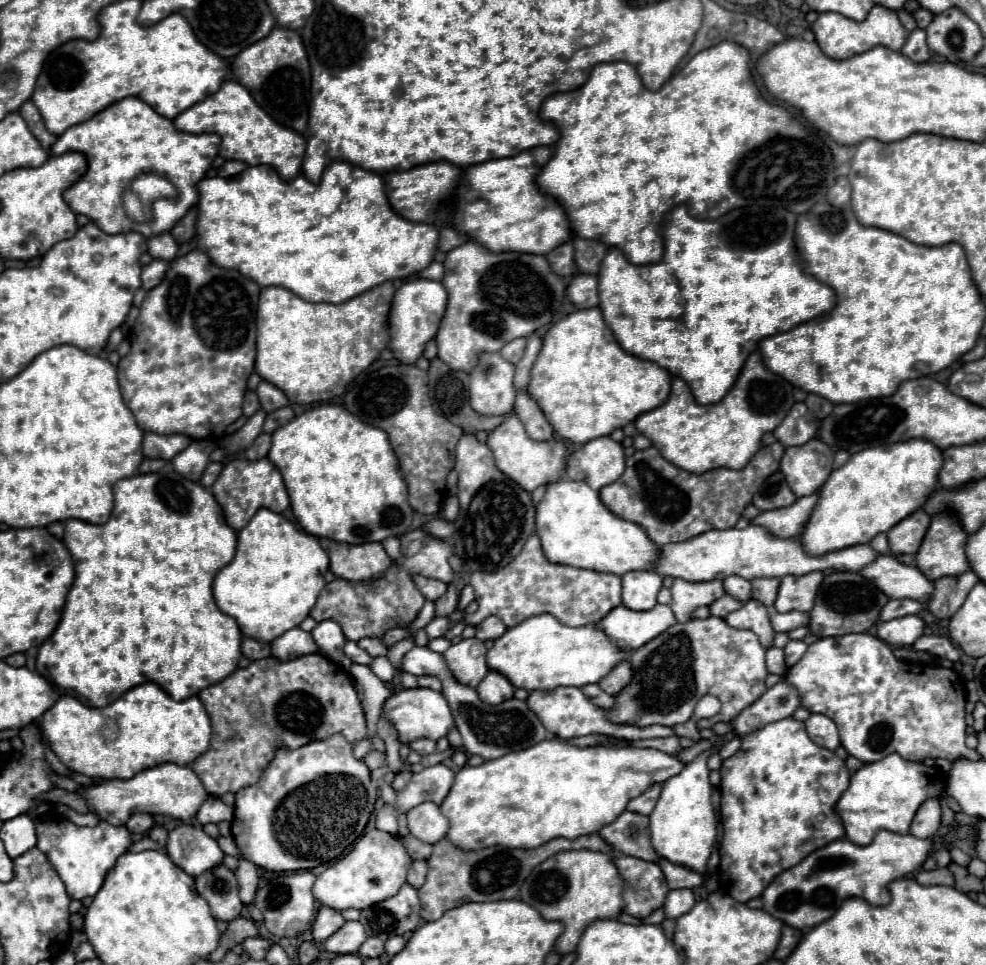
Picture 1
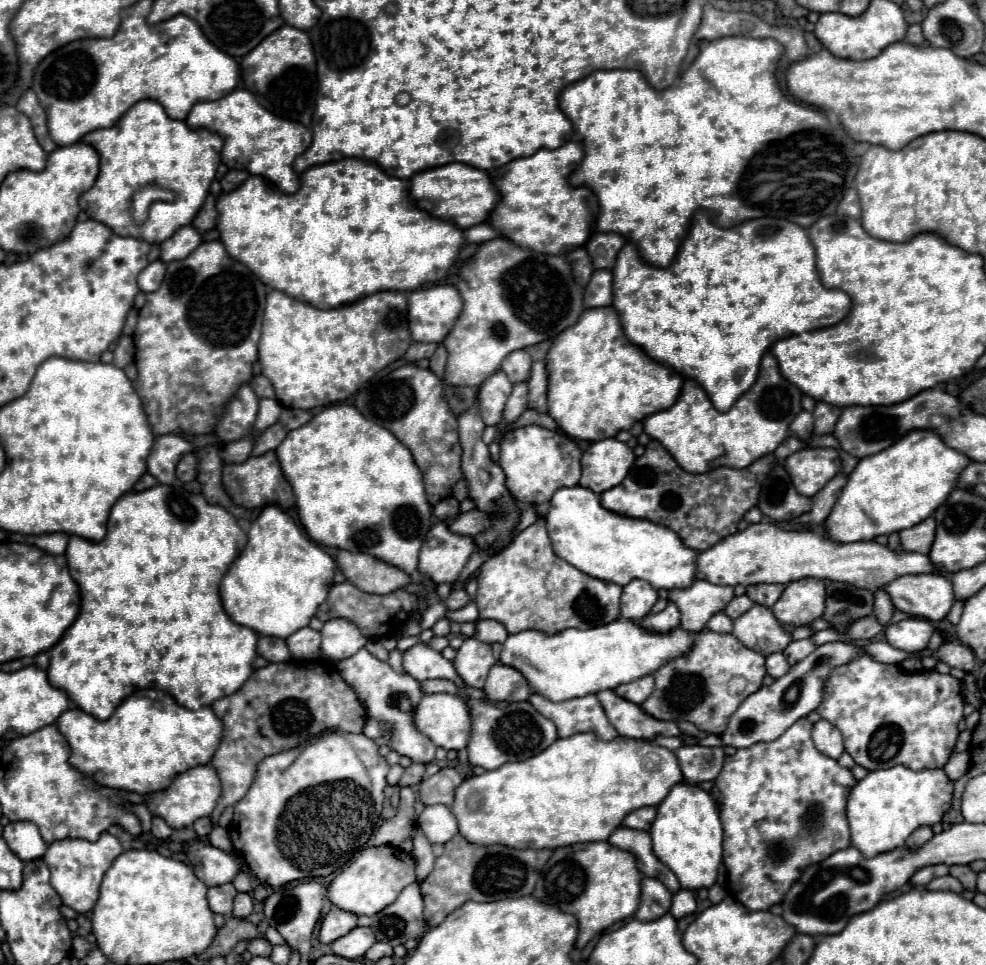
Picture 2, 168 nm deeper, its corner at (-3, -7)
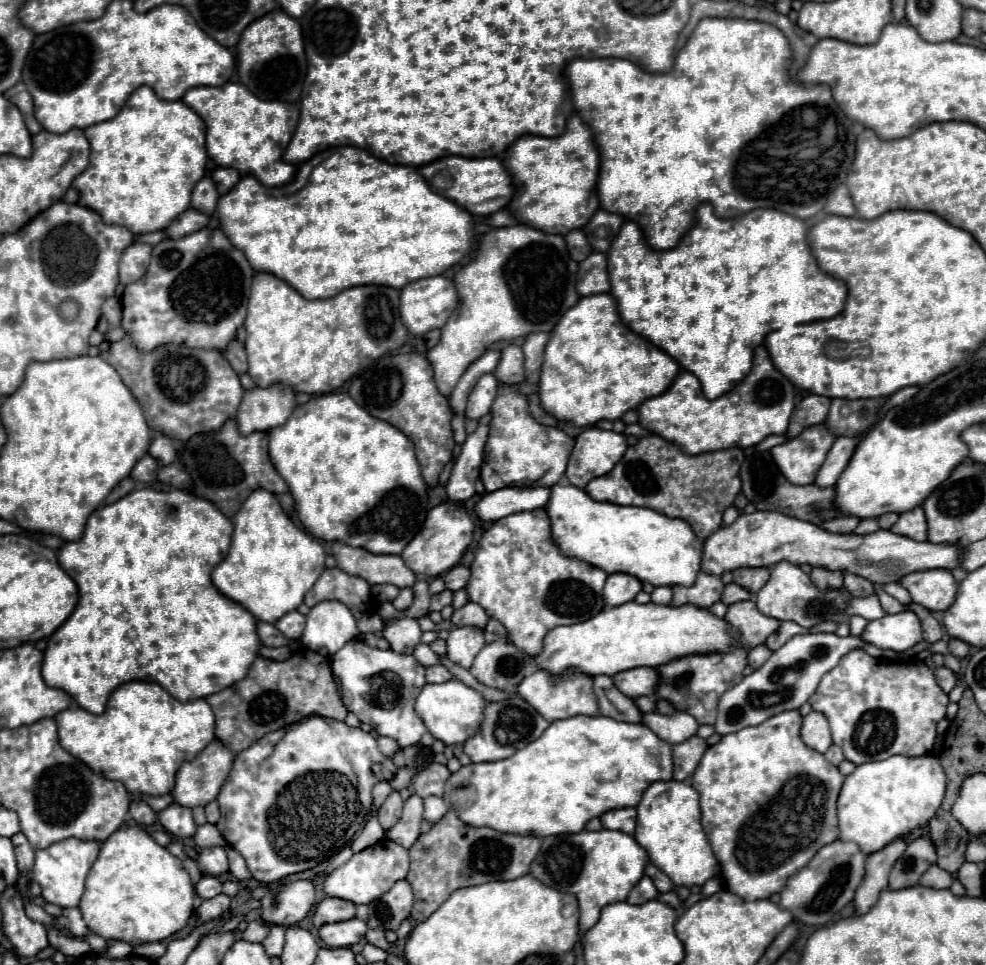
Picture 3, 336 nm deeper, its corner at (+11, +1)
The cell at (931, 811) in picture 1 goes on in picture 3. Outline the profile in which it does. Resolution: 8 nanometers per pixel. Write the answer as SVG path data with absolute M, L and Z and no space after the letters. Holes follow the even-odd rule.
M908 834L896 838L894 842L886 844L882 850L868 856L866 876L864 876L862 884L858 886L858 892L856 892L856 898L854 898L856 914L858 912L868 912L874 906L874 900L878 900L878 892L882 888L888 888L890 868L894 866L894 862L906 850L906 846L908 846L906 840L908 840Z

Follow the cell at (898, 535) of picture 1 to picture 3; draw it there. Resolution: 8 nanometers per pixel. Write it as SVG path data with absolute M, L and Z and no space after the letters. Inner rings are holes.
M918 506L910 512L904 512L900 514L898 522L890 528L892 532L896 534L902 534L902 536L908 536L912 540L926 540L926 518L924 518L924 510Z

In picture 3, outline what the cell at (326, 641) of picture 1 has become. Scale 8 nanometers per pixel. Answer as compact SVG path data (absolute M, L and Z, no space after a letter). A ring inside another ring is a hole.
M326 600L316 604L306 616L306 628L300 642L306 648L330 658L358 634L360 632L352 612L336 600Z

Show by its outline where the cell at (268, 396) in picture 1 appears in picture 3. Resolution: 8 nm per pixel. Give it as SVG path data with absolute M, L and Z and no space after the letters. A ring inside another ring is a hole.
M234 340L230 346L228 346L228 350L226 350L226 360L230 362L230 366L236 370L236 374L238 376L242 376L242 374L246 374L248 372L248 362L246 362L246 352L244 352L244 348L240 346L240 342L238 340Z

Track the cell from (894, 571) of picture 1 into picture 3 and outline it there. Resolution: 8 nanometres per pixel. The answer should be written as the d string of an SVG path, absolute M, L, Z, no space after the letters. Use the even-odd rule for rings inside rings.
M922 570L900 578L898 582L910 592L912 602L924 606L926 610L946 610L956 596L958 584L954 582L950 570Z

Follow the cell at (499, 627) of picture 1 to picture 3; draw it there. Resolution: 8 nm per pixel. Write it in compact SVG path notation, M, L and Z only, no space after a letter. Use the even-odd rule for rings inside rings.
M468 602L466 606L462 606L460 610L454 610L452 614L452 624L462 628L462 626L472 626L472 628L480 628L484 630L486 624L488 624L488 616L486 612L474 604L474 602Z

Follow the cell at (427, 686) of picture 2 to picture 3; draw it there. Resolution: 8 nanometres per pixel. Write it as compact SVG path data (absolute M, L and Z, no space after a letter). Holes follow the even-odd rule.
M430 666L426 668L426 682L448 682L452 674L444 666Z

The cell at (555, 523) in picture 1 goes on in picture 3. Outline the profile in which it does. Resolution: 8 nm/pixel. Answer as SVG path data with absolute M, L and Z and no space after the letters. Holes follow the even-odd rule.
M572 484L552 486L550 500L544 508L550 516L552 540L558 550L606 574L626 572L652 586L690 586L700 572L704 540L700 540L684 520L662 516L650 508L598 502Z

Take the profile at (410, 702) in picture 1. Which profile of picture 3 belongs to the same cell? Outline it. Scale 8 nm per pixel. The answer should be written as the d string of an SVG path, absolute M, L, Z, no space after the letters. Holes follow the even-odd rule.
M448 680L442 684L426 684L416 698L414 710L436 740L442 740L444 744L462 744L476 732L478 724L482 722L484 706L486 700L476 690L458 680Z

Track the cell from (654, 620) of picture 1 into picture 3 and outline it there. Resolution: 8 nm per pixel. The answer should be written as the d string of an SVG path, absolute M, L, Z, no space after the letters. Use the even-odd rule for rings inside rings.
M660 586L660 588L654 588L652 592L652 602L654 604L660 604L660 606L670 606L670 600L672 600L672 590L670 586Z

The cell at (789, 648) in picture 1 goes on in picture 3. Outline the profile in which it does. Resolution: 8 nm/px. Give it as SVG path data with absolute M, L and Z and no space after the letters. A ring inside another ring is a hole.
M782 622L780 628L766 640L766 646L770 650L778 650L782 644L786 644L790 638L794 638L796 634L806 634L808 628L802 628L800 624L796 622Z

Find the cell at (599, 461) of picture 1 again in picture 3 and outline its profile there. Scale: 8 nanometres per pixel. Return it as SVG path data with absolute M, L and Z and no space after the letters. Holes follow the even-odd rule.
M596 426L578 434L572 450L566 478L572 486L584 488L592 478L604 476L626 452L626 438L616 432L600 430Z

